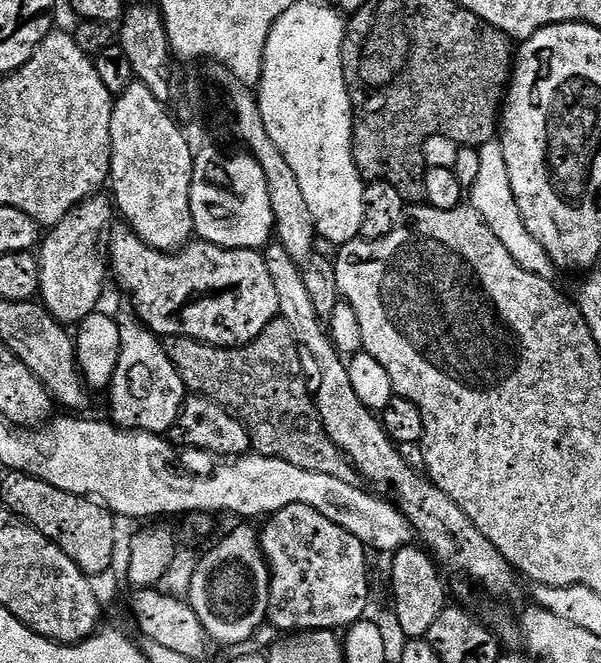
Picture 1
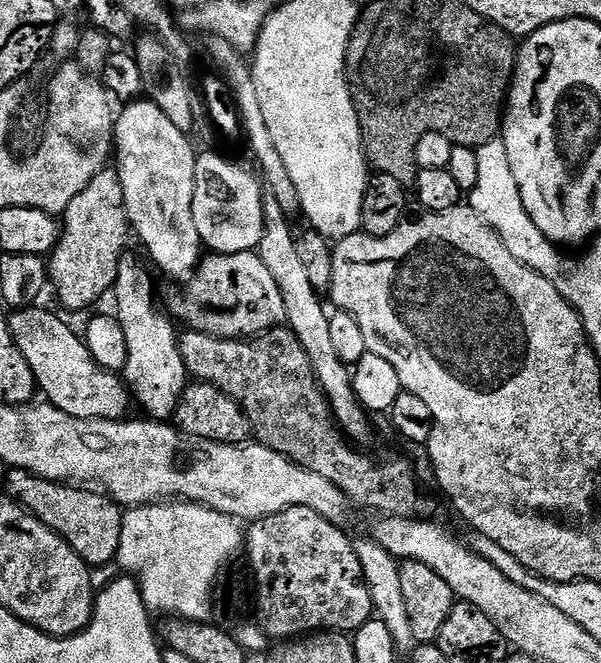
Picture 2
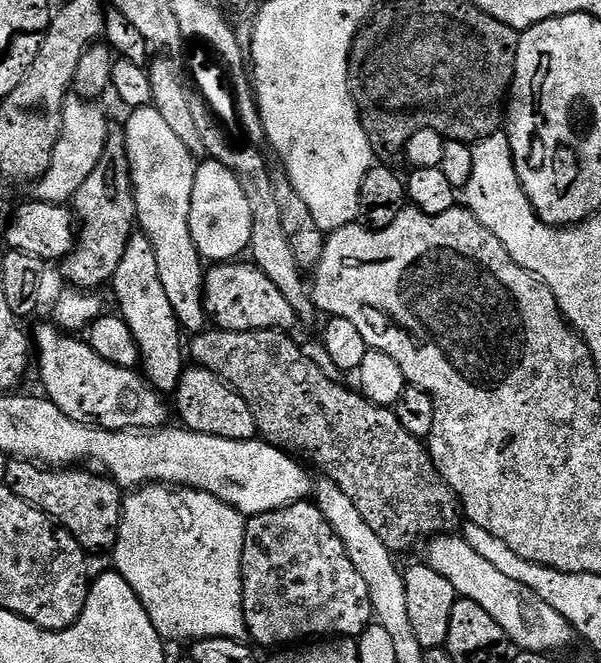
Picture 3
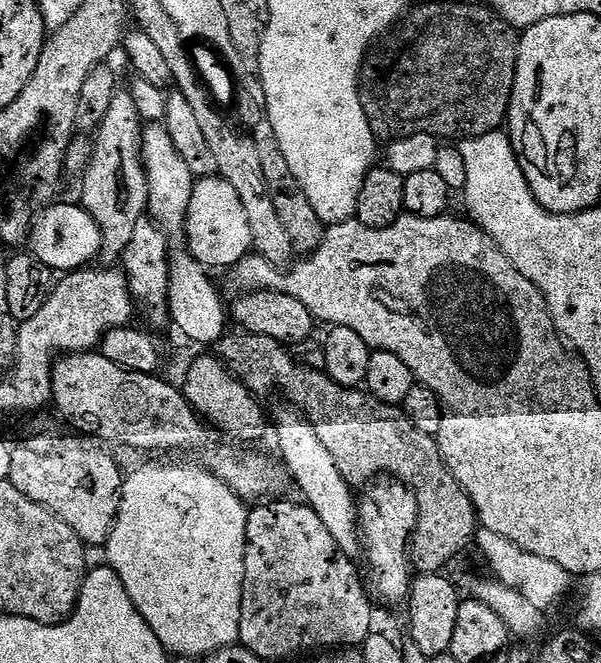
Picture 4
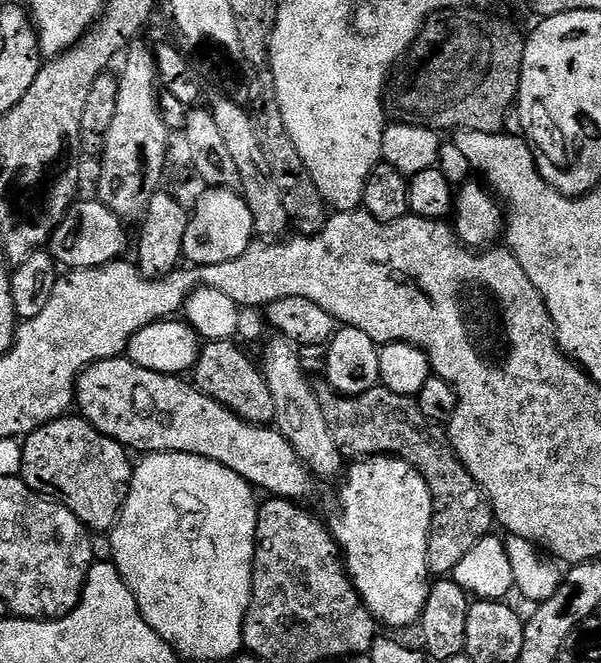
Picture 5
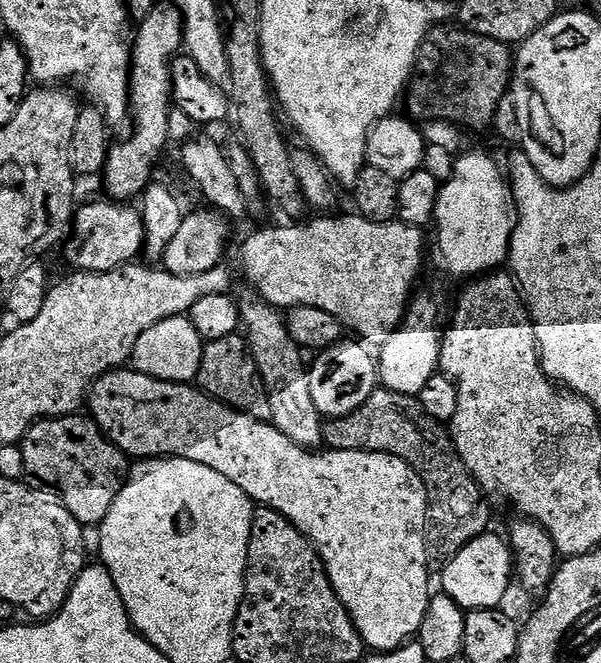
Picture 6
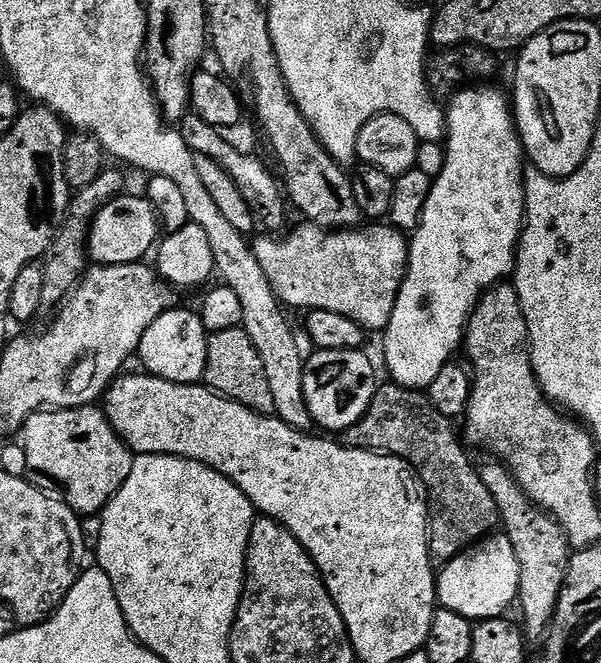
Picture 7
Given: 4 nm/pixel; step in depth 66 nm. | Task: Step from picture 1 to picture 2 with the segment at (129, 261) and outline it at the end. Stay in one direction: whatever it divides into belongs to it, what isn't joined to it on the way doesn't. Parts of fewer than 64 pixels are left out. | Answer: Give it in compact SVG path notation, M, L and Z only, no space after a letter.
M255 251L205 255L196 265L187 288L188 296L174 301L170 307L171 315L181 325L184 323L185 329L214 336L217 340L239 340L259 336L285 323L282 294Z

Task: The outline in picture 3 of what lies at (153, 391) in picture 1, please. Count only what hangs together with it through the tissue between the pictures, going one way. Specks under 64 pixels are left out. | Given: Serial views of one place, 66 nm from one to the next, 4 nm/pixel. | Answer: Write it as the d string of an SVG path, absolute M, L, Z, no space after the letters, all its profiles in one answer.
M134 234L130 242L126 242L126 254L122 254L110 291L120 303L119 316L126 326L130 326L130 334L134 334L144 379L161 394L175 393L186 367L186 344L180 341L182 329L174 314L174 306L170 306L170 298L166 298L162 278L158 278L158 257L148 236Z

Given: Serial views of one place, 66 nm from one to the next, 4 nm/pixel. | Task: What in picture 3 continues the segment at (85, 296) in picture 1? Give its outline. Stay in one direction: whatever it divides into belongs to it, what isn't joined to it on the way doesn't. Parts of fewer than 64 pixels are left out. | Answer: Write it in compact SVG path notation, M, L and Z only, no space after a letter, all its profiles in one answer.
M109 131L106 150L102 150L102 158L98 166L94 166L94 174L90 174L90 178L82 182L78 194L74 197L75 204L78 239L71 254L62 261L64 276L71 287L100 290L96 288L102 287L103 284L104 287L111 285L118 265L122 262L122 254L126 254L126 242L130 242L138 228L132 171L128 165L123 131Z

